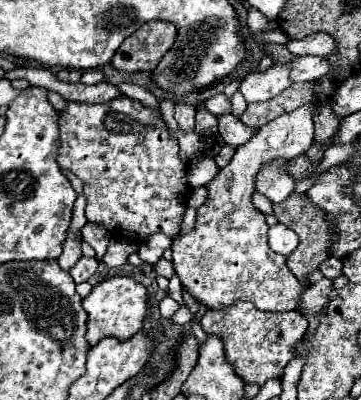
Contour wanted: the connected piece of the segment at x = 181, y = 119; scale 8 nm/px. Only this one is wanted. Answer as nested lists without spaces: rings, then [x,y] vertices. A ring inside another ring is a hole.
[[[176,103],[176,123],[178,127],[188,133],[188,131],[194,131],[194,113],[196,113],[196,107],[192,105],[184,105],[184,103]]]

